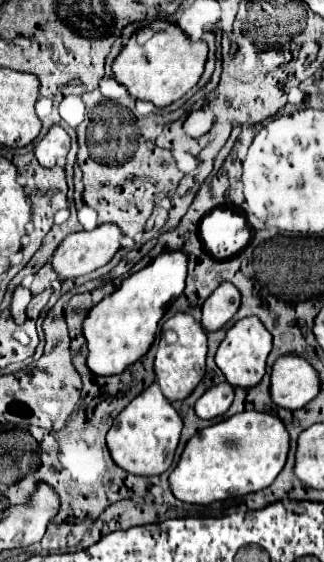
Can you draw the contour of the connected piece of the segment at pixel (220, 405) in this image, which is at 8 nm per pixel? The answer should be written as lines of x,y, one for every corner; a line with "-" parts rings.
229,383
215,385
207,389
195,403
195,413
199,419
221,417
233,403
233,387

